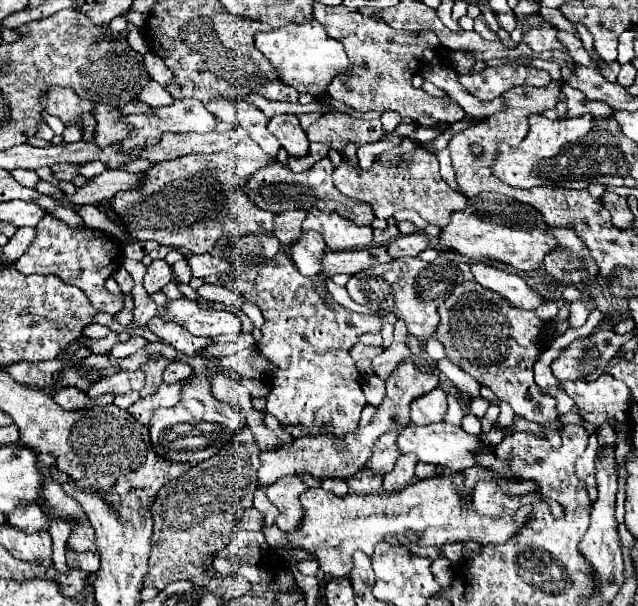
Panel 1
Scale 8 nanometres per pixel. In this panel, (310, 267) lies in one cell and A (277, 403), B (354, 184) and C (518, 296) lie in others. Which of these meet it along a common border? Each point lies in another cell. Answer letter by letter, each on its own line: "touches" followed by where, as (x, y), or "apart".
A: touches (298, 269)
B: apart
C: apart

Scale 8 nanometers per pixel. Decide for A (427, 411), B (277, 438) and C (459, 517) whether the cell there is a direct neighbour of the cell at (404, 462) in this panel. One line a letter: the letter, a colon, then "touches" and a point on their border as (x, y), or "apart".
A: apart
B: apart
C: touches (399, 490)

